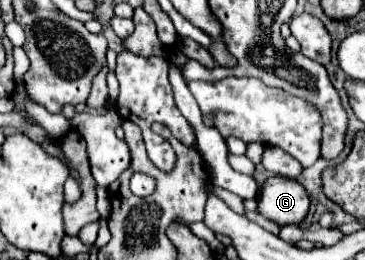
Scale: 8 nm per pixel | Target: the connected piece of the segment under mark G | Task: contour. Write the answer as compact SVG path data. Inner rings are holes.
M270 177L258 197L258 213L272 219L278 227L300 225L310 209L306 189L288 177Z

